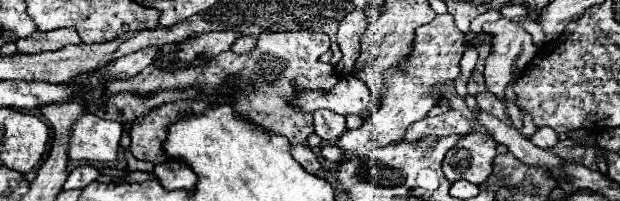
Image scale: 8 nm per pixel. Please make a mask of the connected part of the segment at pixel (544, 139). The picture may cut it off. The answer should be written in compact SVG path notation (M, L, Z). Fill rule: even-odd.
M540 127L540 129L536 129L536 133L532 135L530 141L532 141L536 147L552 149L552 147L558 145L558 135L556 135L556 131L550 129L550 127Z

